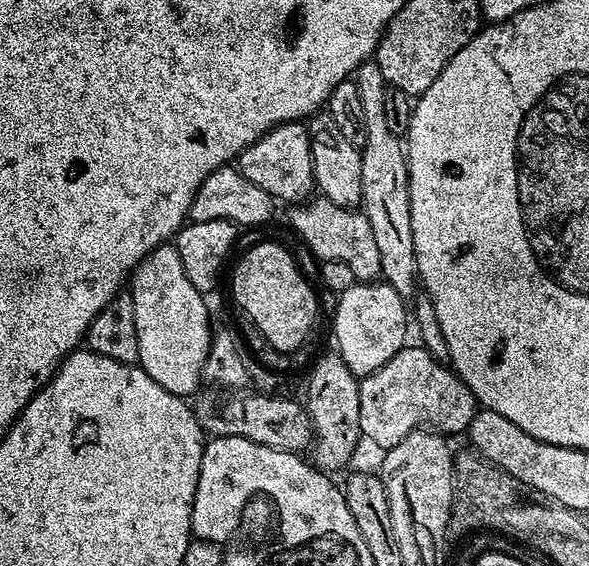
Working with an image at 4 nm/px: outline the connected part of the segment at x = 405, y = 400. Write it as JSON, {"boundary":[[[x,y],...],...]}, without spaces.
{"boundary":[[[411,348],[397,351],[389,363],[377,367],[377,371],[359,381],[360,431],[379,451],[397,447],[405,435],[424,423],[444,435],[462,434],[469,428],[477,412],[477,402],[471,388],[454,369],[436,359],[428,349]]]}

